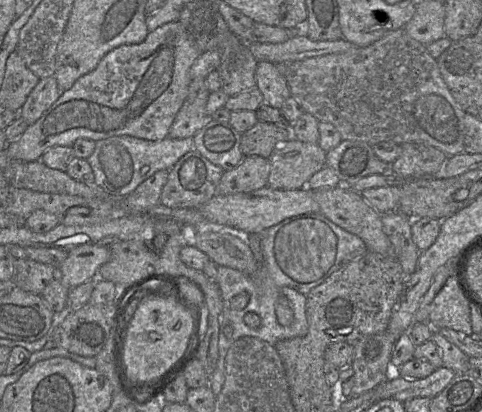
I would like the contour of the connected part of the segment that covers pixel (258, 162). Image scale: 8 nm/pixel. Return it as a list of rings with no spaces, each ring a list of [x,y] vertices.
[[[260,156],[244,157],[236,168],[223,172],[217,193],[230,195],[261,189],[268,186],[269,173],[269,159]]]

